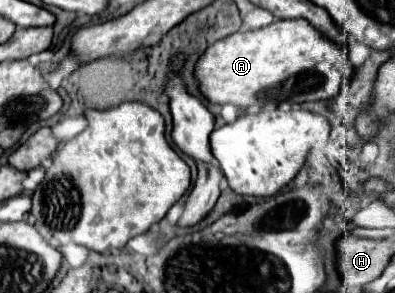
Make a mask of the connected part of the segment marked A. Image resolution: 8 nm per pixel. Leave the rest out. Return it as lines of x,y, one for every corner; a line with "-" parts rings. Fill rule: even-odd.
295,18
295,20
275,20
273,24
251,30
251,32
235,32
227,38
217,40
211,44
203,56
195,62
193,76
197,80
199,92
211,102
211,104
233,104
241,110
249,106
263,106
267,100
289,100
303,104
307,100
331,100
339,94
341,86
351,76
353,66
347,60
347,54
335,44
327,42
307,20

